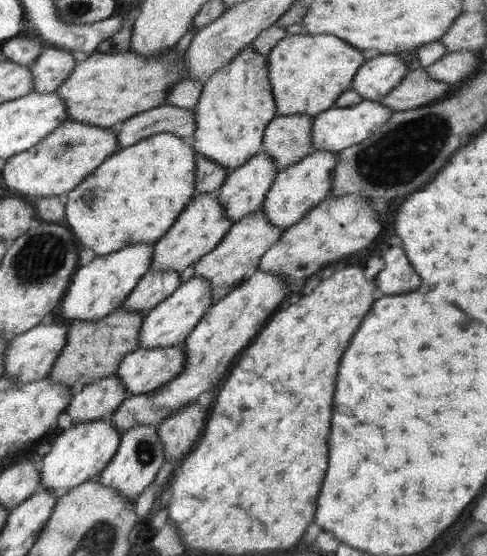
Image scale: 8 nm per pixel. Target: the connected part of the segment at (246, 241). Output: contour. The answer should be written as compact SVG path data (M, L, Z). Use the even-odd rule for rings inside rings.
M262 210L247 214L238 222L232 223L226 236L218 243L214 250L201 256L194 265L194 274L208 280L211 286L213 303L232 292L242 281L250 278L256 271L262 255L279 241L284 228L274 226Z

